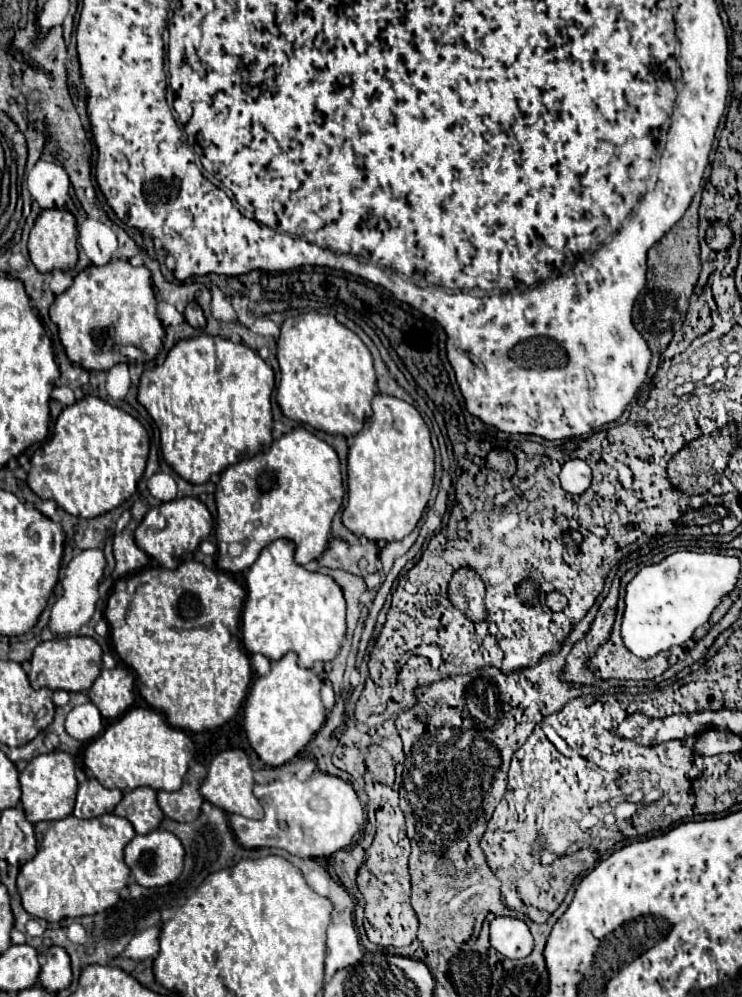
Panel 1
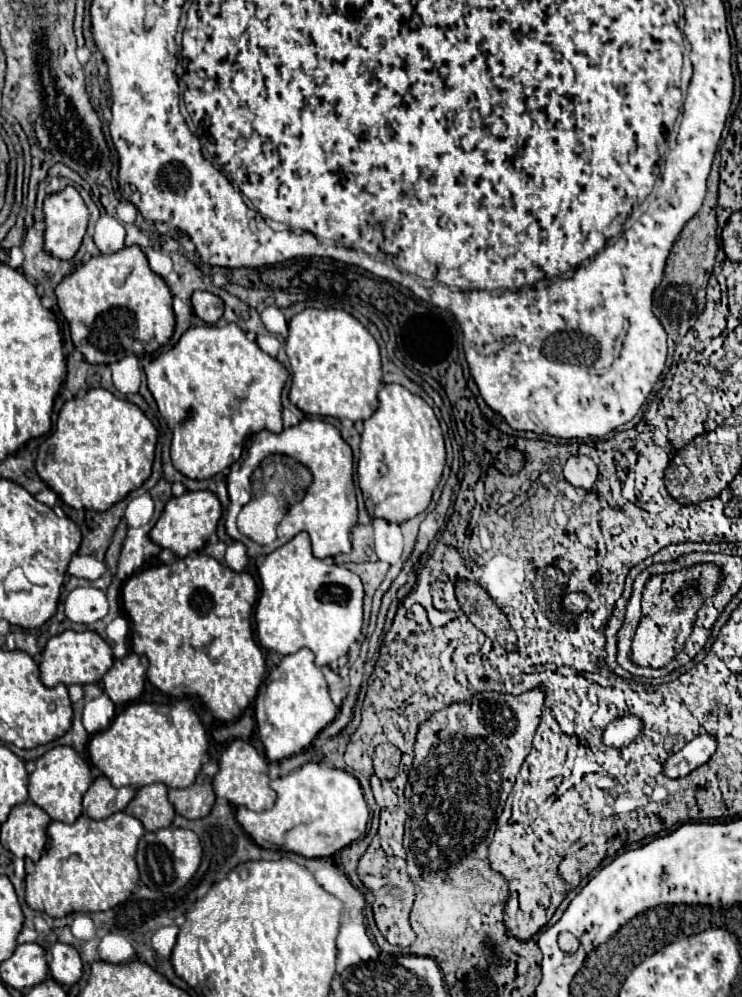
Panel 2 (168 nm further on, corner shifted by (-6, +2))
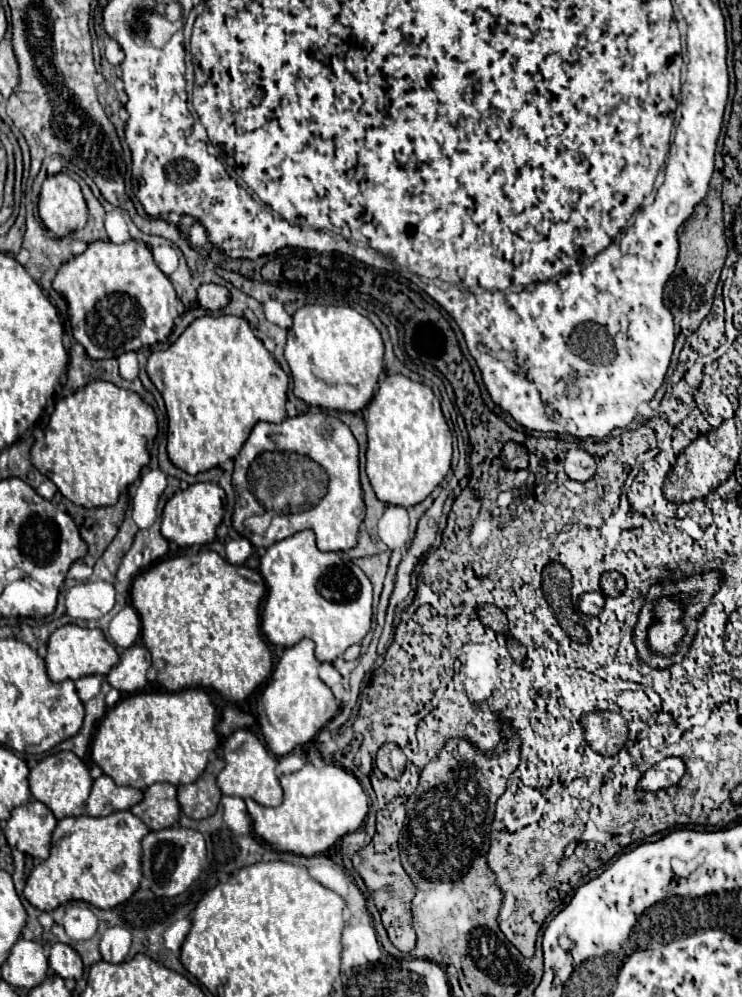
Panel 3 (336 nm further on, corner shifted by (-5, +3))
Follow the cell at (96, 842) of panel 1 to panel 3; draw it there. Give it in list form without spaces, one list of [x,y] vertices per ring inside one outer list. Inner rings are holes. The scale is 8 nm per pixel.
[[[122,810],[122,812],[112,812],[104,818],[92,818],[92,816],[76,816],[76,818],[64,818],[58,822],[54,834],[52,834],[52,848],[50,848],[50,858],[40,862],[28,876],[24,896],[26,900],[42,910],[42,912],[52,912],[58,906],[70,902],[70,900],[82,900],[90,906],[108,910],[114,908],[122,902],[126,902],[140,884],[142,872],[140,872],[140,840],[148,834],[148,828],[140,818],[136,818],[132,812]]]

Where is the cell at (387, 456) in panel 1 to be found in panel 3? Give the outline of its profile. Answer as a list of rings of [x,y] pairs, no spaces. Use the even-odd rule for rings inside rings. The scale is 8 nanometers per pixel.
[[[402,374],[384,376],[378,384],[378,392],[370,406],[366,408],[364,422],[368,428],[368,450],[366,450],[366,474],[370,478],[376,498],[390,506],[412,508],[422,502],[448,474],[452,460],[452,436],[448,424],[442,416],[440,402],[432,390],[424,384],[412,382]]]

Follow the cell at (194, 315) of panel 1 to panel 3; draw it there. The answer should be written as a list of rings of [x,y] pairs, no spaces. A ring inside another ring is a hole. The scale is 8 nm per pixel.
[[[202,284],[198,288],[198,304],[210,312],[222,310],[230,302],[230,292],[226,286],[218,284]]]

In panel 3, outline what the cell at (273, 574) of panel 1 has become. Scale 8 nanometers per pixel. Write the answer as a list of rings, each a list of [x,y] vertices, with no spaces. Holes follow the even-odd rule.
[[[312,530],[296,532],[294,536],[286,538],[286,540],[282,540],[282,542],[272,544],[272,546],[266,550],[266,554],[262,556],[262,560],[260,560],[260,572],[262,572],[262,576],[264,576],[264,580],[266,580],[266,586],[268,586],[268,596],[266,596],[266,602],[264,602],[264,608],[262,608],[262,632],[264,632],[264,636],[268,638],[270,644],[282,646],[282,648],[290,648],[290,646],[298,644],[302,638],[310,638],[310,640],[316,644],[316,658],[318,658],[320,662],[334,662],[338,656],[344,654],[344,650],[346,650],[348,646],[360,644],[362,638],[368,634],[370,622],[372,622],[372,584],[370,584],[370,580],[366,578],[366,574],[364,574],[356,564],[352,564],[352,562],[348,562],[348,560],[342,560],[340,554],[336,554],[336,552],[320,552],[320,550],[316,548],[316,538],[314,538],[314,532],[312,532]]]

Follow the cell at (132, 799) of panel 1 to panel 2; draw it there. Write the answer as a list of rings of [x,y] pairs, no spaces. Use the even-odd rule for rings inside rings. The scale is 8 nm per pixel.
[[[163,783],[141,787],[125,811],[137,817],[147,831],[169,827],[175,817],[175,809],[167,799],[167,787]]]

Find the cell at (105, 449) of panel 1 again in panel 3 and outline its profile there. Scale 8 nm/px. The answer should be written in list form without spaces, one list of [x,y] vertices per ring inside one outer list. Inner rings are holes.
[[[98,380],[56,404],[44,440],[32,446],[30,460],[70,502],[84,508],[112,506],[120,492],[136,482],[140,470],[148,466],[146,442],[156,434],[156,414],[138,394]]]

